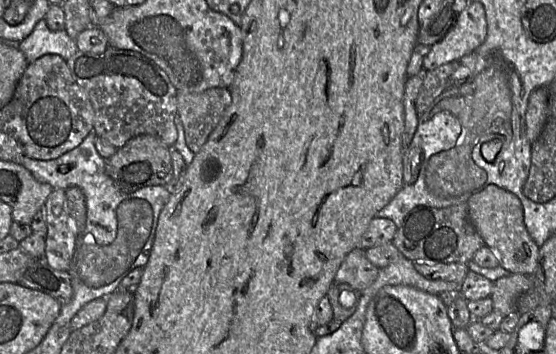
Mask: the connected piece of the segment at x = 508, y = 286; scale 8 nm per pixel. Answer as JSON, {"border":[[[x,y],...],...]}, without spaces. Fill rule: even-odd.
{"border":[[[510,273],[492,283],[490,297],[493,310],[507,316],[516,312],[516,301],[520,295],[531,286],[531,276],[520,273]]]}

